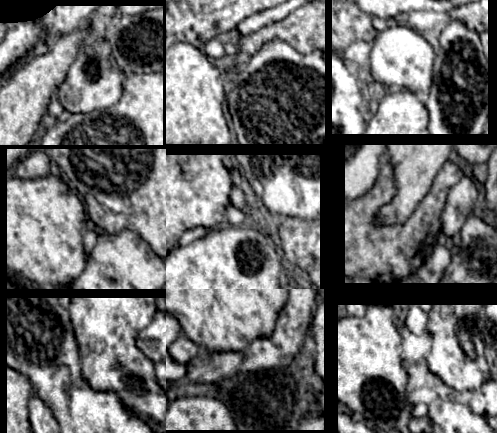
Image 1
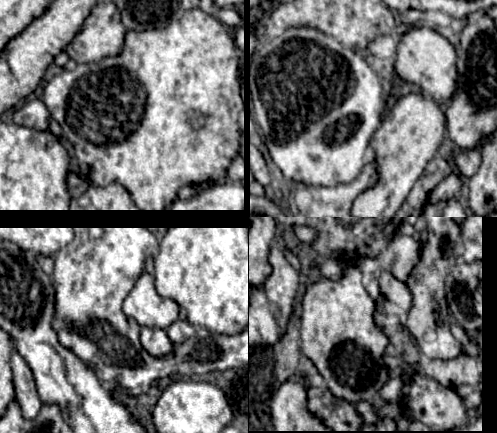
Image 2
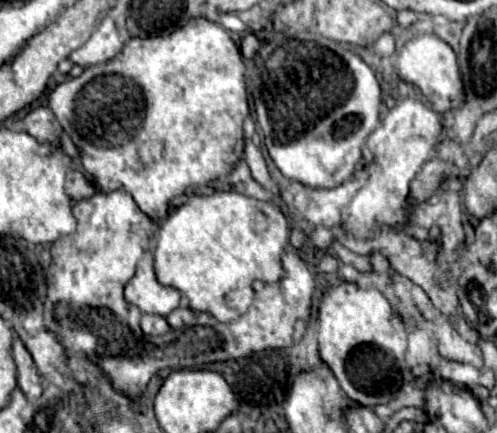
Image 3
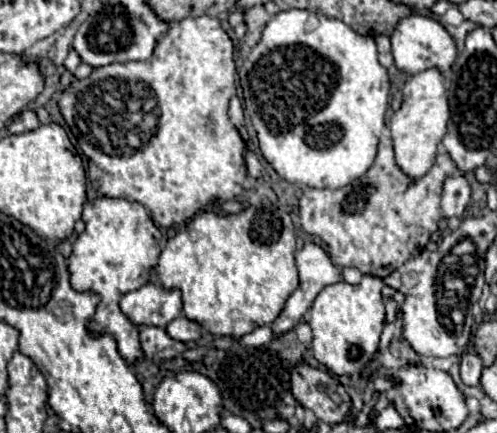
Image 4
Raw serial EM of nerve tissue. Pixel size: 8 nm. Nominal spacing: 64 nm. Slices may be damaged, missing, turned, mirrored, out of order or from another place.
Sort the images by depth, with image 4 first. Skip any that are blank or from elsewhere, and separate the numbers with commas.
4, 1, 2, 3

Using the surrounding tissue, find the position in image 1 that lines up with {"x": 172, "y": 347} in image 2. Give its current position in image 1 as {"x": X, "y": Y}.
{"x": 174, "y": 363}

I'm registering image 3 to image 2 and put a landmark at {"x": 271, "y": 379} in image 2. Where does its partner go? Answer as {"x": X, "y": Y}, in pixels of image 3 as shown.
{"x": 287, "y": 382}

